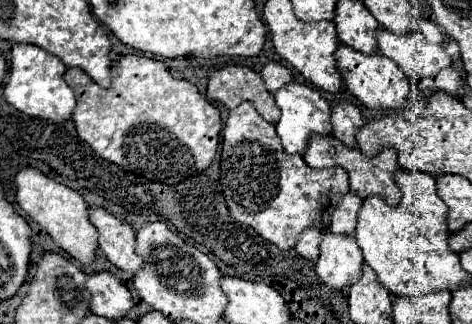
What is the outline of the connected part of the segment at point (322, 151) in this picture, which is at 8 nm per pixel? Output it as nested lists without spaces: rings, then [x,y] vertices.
[[[312,135],[312,139],[308,139],[308,151],[302,157],[314,169],[326,169],[336,165],[346,169],[346,173],[350,175],[350,189],[362,199],[370,195],[382,195],[390,205],[398,205],[402,199],[402,191],[394,183],[394,173],[398,171],[394,149],[382,149],[378,155],[366,157],[358,147],[348,147],[340,143],[340,139],[336,139],[334,135]]]

